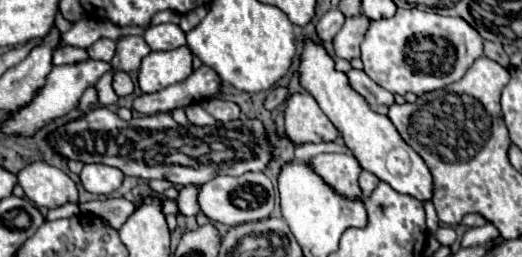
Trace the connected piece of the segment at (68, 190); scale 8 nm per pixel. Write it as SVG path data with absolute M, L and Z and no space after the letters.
M34 162L18 172L18 184L38 208L56 208L78 200L76 184L58 168Z

